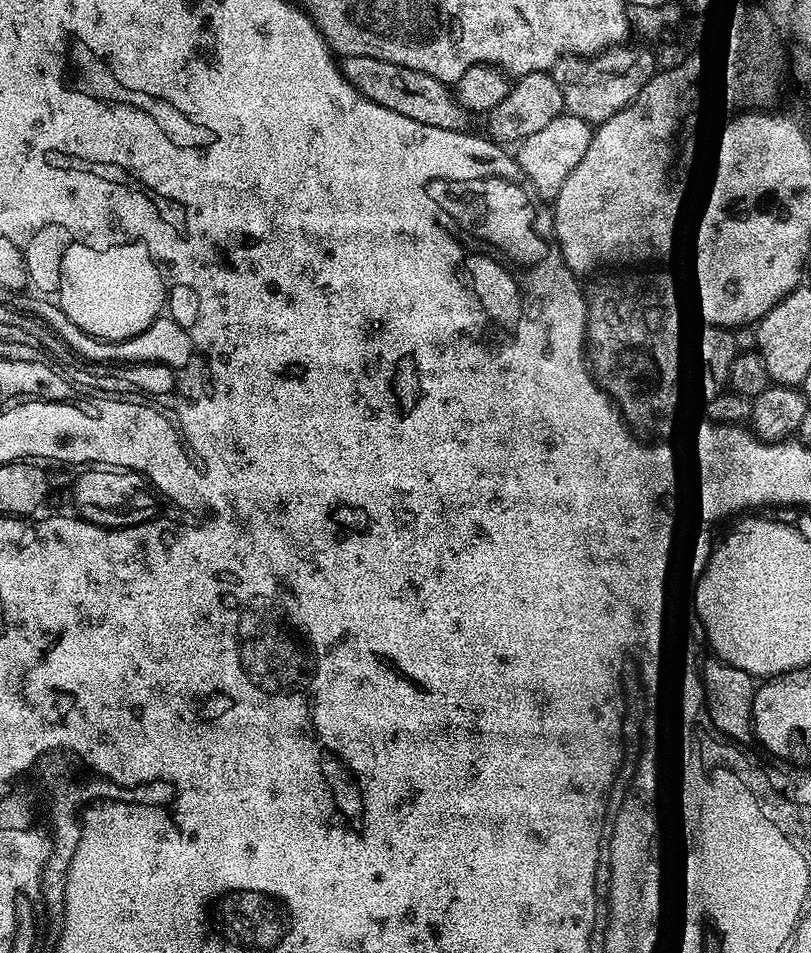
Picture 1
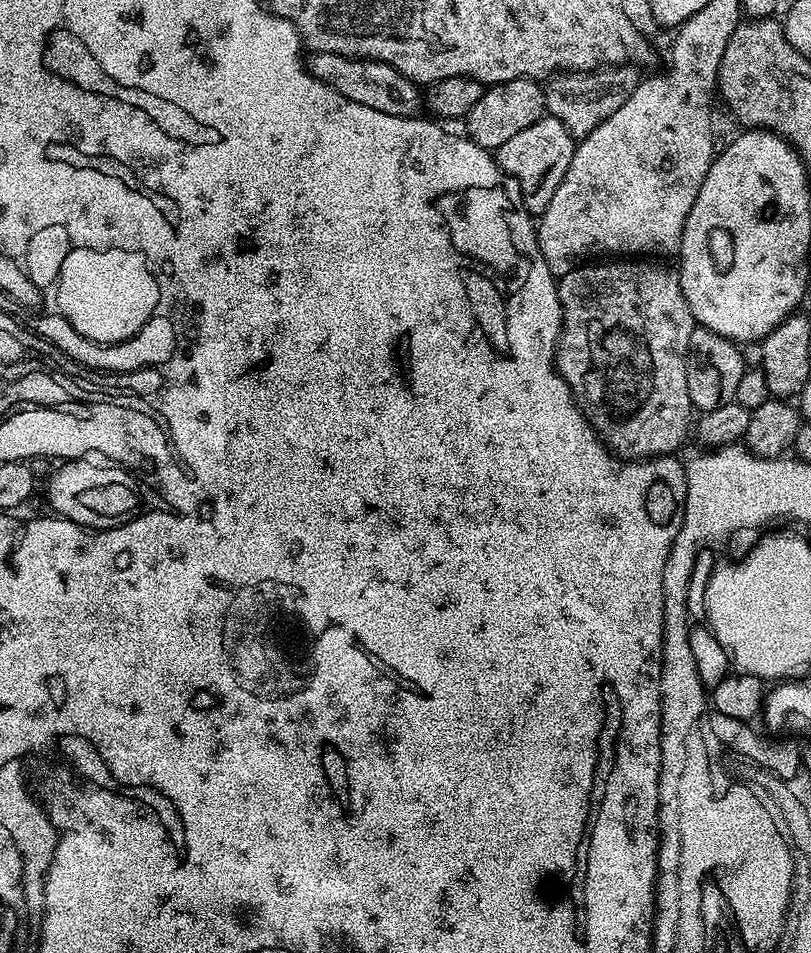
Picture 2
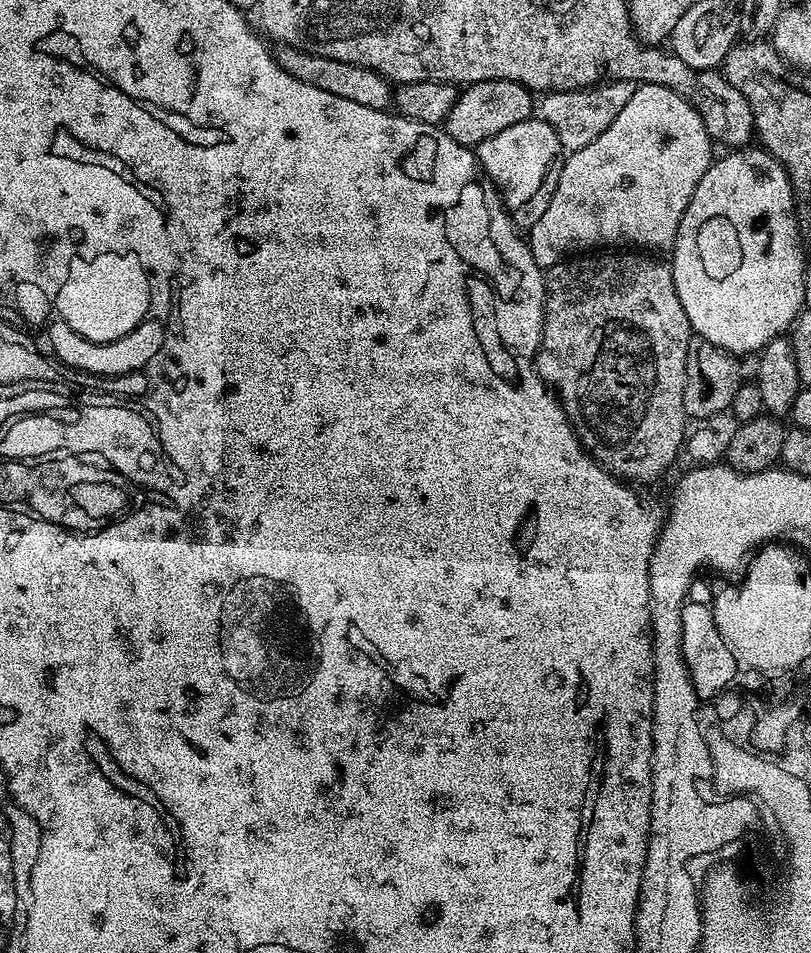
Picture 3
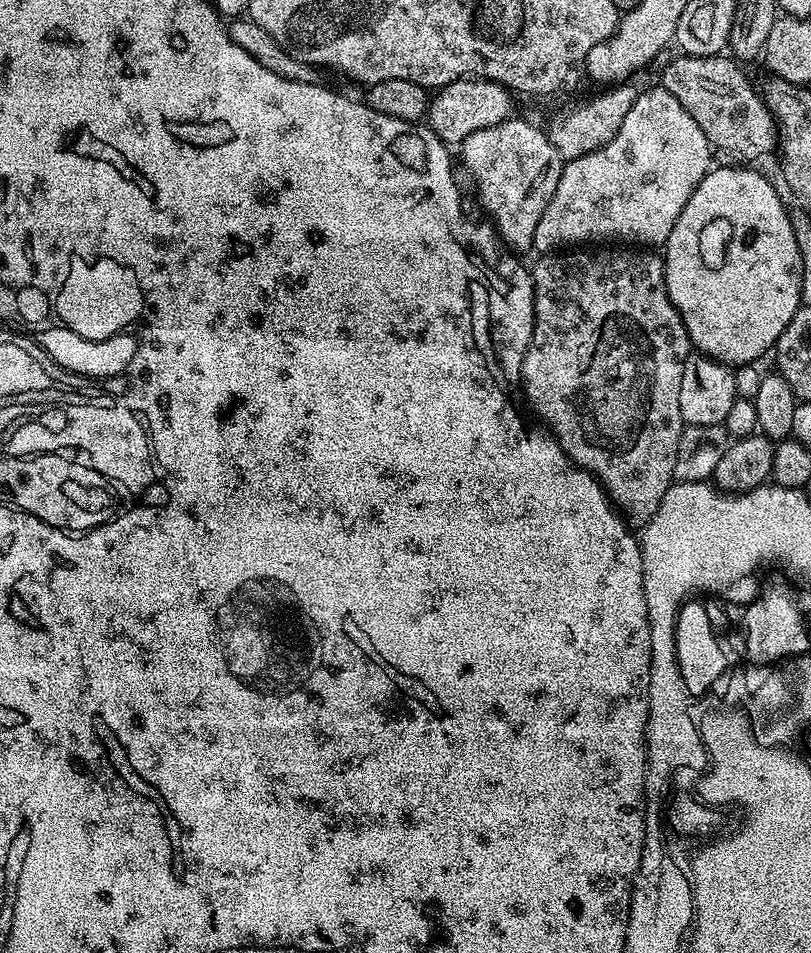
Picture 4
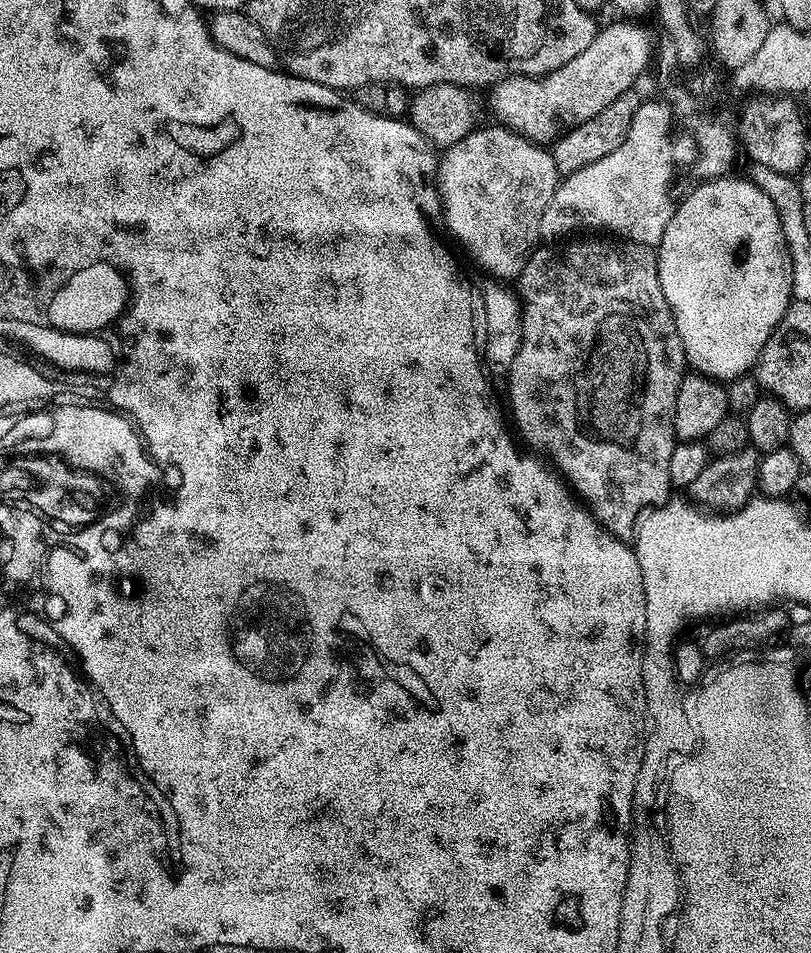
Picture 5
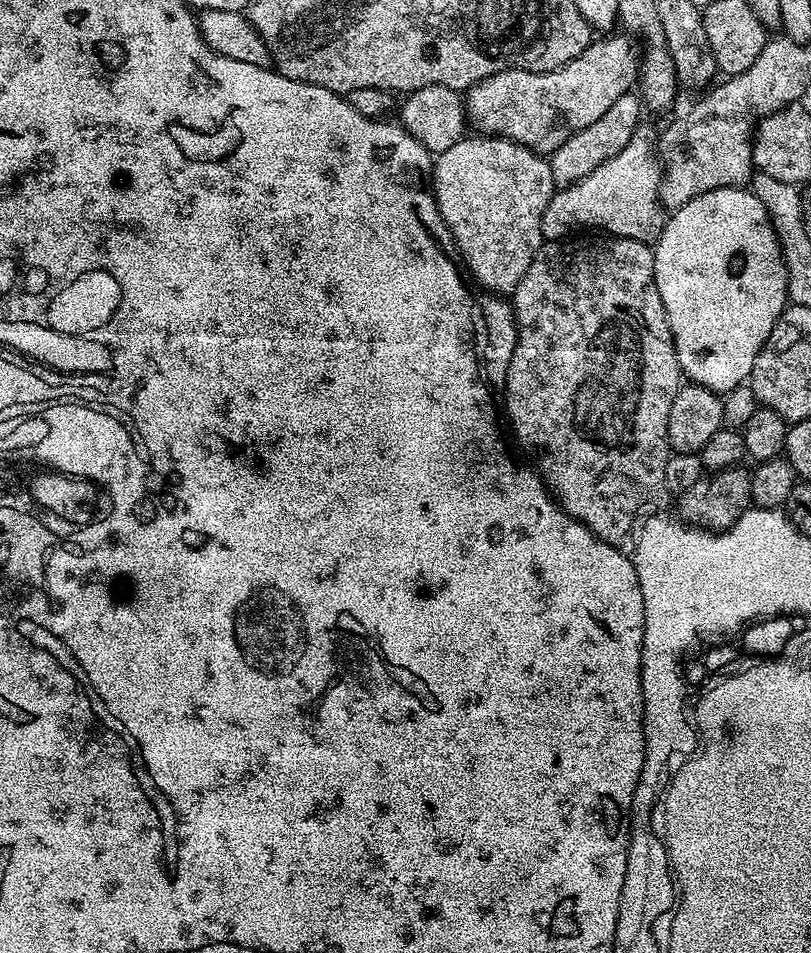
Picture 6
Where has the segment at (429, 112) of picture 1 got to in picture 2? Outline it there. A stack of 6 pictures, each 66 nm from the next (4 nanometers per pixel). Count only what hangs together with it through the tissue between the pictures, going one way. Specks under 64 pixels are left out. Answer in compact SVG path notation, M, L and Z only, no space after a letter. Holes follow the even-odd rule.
M309 51L306 56L306 67L310 75L326 82L342 98L350 98L350 102L358 102L361 106L370 106L370 110L382 110L382 114L415 117L422 108L422 88L406 74L402 74L394 66L377 60L350 58L342 54Z

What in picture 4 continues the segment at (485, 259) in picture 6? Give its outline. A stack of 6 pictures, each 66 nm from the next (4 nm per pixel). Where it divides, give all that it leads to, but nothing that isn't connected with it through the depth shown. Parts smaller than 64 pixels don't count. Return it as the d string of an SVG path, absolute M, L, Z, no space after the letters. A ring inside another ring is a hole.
M509 118L498 122L498 126L486 126L486 130L470 134L470 138L459 145L458 151L464 159L465 170L476 183L476 196L481 206L488 211L487 219L494 225L499 239L505 240L514 251L524 252L532 248L534 230L538 230L538 222L542 222L542 214L546 214L546 206L550 206L550 198L554 198L565 161L561 160L543 127L539 128L528 120L516 119Z

